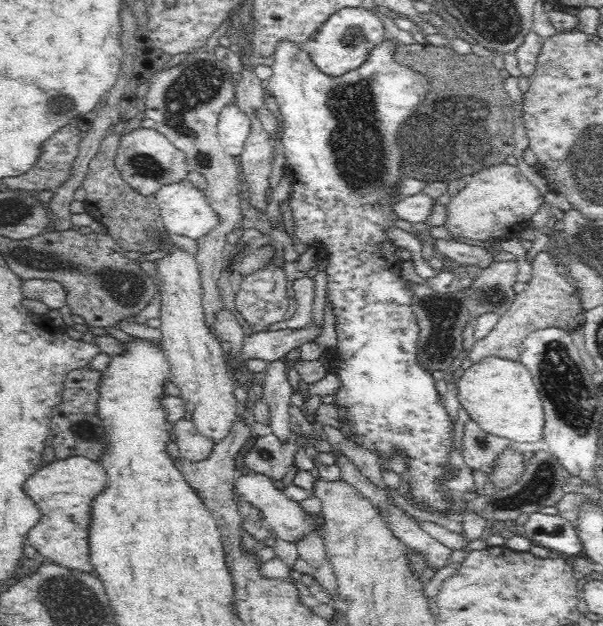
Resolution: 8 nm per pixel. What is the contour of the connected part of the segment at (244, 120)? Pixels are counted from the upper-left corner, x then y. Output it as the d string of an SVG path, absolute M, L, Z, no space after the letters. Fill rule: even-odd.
M233 103L225 105L218 113L217 134L218 145L229 155L237 156L243 151L243 141L249 135L250 120Z

